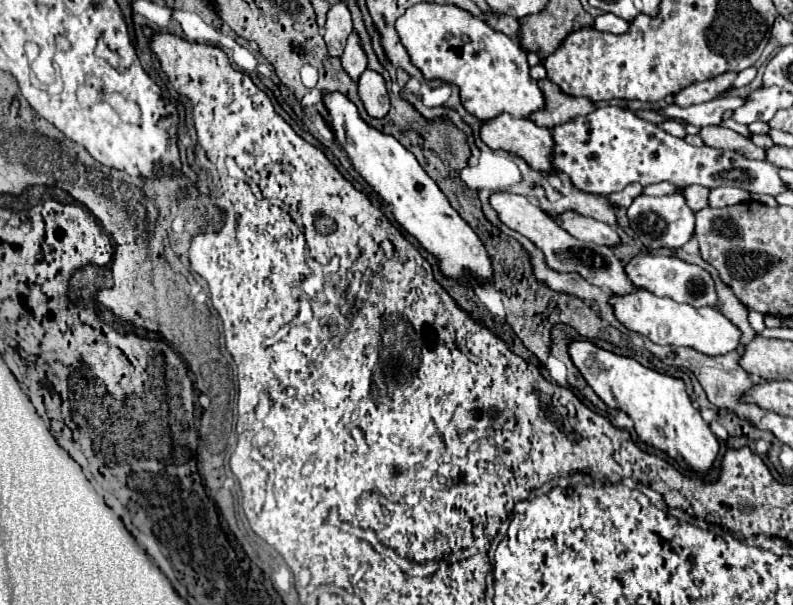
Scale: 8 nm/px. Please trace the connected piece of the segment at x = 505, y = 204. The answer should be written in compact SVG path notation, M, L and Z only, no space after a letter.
M497 192L497 194L491 196L491 204L497 210L503 224L521 232L523 236L533 240L545 252L547 264L553 270L557 270L557 272L577 272L589 284L607 288L613 294L619 294L619 296L625 296L627 292L635 292L637 286L627 278L627 274L623 272L623 268L625 268L623 262L613 254L613 250L609 246L597 246L597 244L573 238L569 232L559 228L559 224L555 224L555 220L551 216L547 216L539 206L531 204L525 196L517 196L517 194L509 194L509 192Z

